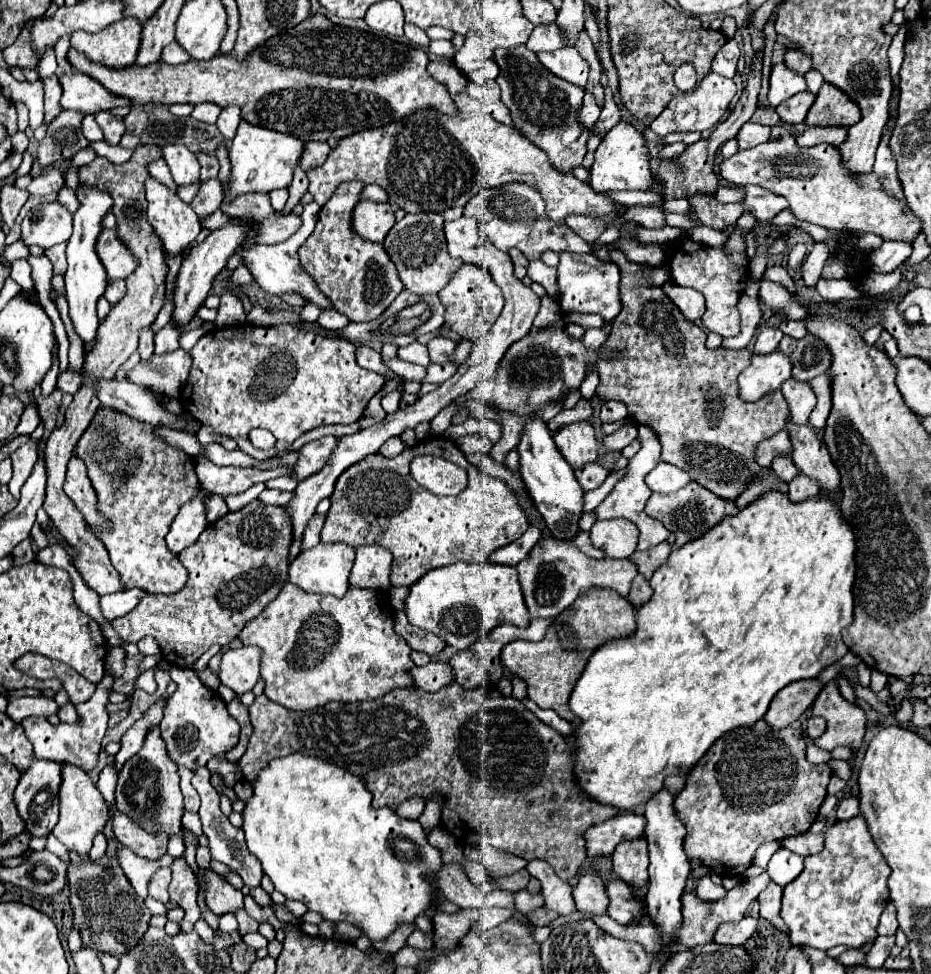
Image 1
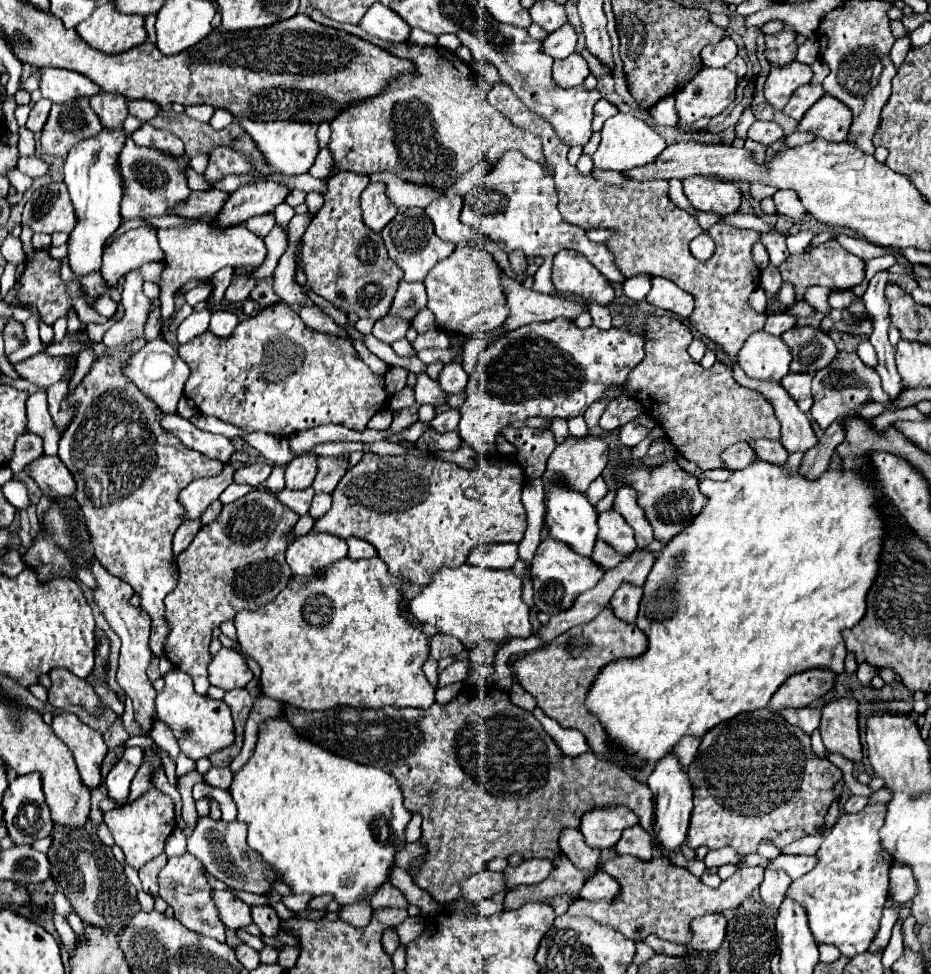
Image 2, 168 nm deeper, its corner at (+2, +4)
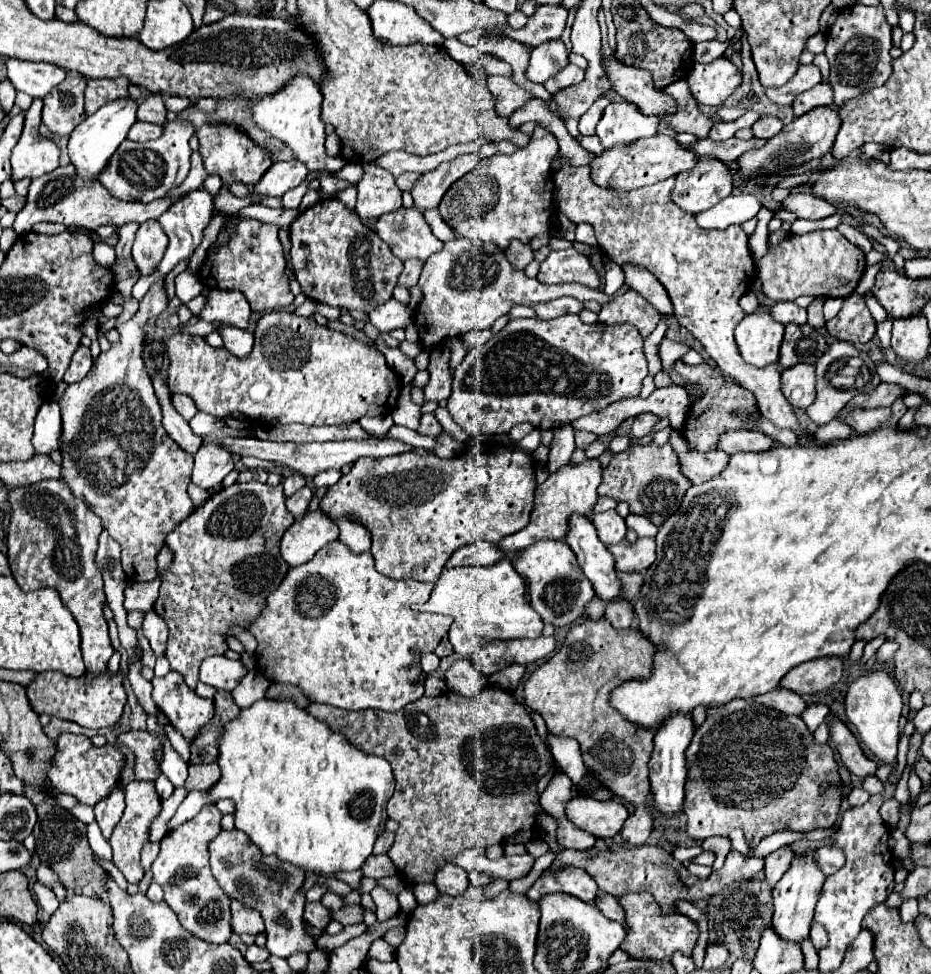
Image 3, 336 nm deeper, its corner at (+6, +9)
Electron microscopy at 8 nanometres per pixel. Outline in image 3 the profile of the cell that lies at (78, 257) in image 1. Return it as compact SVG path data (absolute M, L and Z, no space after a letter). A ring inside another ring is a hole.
M119 99L113 103L107 103L105 107L101 107L97 113L89 115L83 123L79 123L71 137L69 137L69 161L77 171L77 177L81 177L83 181L99 181L101 173L107 169L111 155L117 151L117 147L121 145L121 141L127 137L131 125L137 121L135 117L137 111L137 101L133 99Z

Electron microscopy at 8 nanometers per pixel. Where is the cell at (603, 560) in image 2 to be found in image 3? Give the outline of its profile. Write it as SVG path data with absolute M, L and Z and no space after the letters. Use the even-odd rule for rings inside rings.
M643 537L635 543L623 539L617 545L611 545L609 551L615 557L617 571L645 571L655 561L655 539Z

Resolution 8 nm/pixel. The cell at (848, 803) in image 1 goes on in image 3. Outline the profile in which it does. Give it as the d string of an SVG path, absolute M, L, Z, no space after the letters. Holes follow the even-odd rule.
M855 787L855 789L849 793L847 801L849 801L851 807L855 807L855 805L863 805L863 803L869 801L869 793L867 793L863 787Z

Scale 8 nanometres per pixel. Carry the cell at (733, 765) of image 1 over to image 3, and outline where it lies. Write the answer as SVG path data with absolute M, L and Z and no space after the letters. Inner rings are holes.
M733 699L729 701L727 705L721 705L721 707L713 707L713 709L707 709L707 719L705 723L695 731L687 751L687 771L689 771L689 777L687 777L687 785L685 785L685 803L683 803L683 813L687 815L687 835L695 841L703 841L707 837L713 837L713 835L723 835L727 837L733 829L743 829L745 837L747 837L747 845L753 849L759 845L759 841L775 831L813 831L813 829L829 829L833 827L835 819L837 819L837 813L839 813L839 805L841 805L841 777L839 777L839 767L837 767L837 761L833 757L833 751L829 745L817 745L813 735L807 731L807 725L803 723L801 717L789 717L789 715L783 715L775 709L769 709L769 707L763 707L755 701L743 701L743 699ZM823 783L829 783L829 789L827 793L823 793Z

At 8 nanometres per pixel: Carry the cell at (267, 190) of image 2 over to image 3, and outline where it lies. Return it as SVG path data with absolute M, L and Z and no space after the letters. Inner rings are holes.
M299 161L273 163L265 175L253 185L253 191L263 197L283 197L287 191L295 189L307 179L309 171Z

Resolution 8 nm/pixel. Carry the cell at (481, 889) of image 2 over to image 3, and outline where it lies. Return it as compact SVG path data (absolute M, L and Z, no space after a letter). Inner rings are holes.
M449 863L447 867L437 871L435 885L441 893L455 897L455 895L463 895L471 883L469 883L469 873L465 869Z

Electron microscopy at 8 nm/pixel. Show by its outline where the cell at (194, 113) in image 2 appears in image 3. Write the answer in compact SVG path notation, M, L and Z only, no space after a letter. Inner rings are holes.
M165 95L163 101L165 101L167 111L173 111L173 113L179 113L179 111L183 111L183 109L193 105L193 101L187 99L187 97L169 97L169 95Z

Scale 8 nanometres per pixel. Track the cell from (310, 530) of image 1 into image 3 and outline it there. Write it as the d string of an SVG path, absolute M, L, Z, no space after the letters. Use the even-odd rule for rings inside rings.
M323 471L323 473L315 475L313 483L315 483L315 487L317 487L317 489L319 489L319 487L329 487L329 485L333 485L339 477L341 477L341 473L339 473L339 471Z

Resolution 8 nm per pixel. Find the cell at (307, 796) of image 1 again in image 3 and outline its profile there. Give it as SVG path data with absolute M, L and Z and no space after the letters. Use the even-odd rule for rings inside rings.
M261 699L243 709L239 717L225 727L217 763L223 773L221 779L209 791L191 791L167 823L169 831L193 819L205 803L213 803L213 799L233 799L235 827L247 833L263 855L275 853L281 861L289 861L303 871L319 871L325 877L333 877L339 871L357 871L371 855L377 835L385 831L387 817L383 817L383 805L387 805L395 789L395 775L387 759L363 755L351 747L343 735L331 733L325 723L295 707L291 701Z

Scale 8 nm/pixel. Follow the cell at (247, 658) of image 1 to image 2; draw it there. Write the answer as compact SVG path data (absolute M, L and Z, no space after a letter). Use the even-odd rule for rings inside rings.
M221 648L211 664L209 664L209 682L223 690L245 688L245 684L253 678L249 666L245 664L243 656L231 648Z

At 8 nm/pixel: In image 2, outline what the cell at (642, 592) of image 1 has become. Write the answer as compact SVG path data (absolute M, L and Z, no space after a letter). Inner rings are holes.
M623 584L611 598L611 610L615 612L619 620L627 624L635 624L641 596L643 596L643 588L633 586L633 584Z

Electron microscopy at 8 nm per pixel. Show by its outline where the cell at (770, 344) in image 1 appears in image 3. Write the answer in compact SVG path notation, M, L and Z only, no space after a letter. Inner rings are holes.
M791 301L775 303L775 305L759 305L759 309L769 311L769 315L771 315L775 321L783 323L783 325L787 325L787 323L797 323L797 325L801 325L801 323L807 321L807 311L805 311L803 307L797 307L797 305L791 303Z

